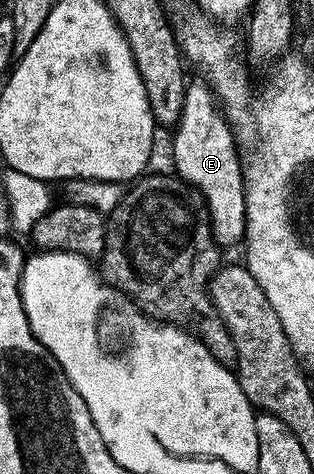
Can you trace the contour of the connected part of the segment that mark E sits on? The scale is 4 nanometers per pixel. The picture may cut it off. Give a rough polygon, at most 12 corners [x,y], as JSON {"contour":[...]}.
{"contour":[[207,84],[185,88],[175,172],[216,244],[248,231],[234,130]]}

